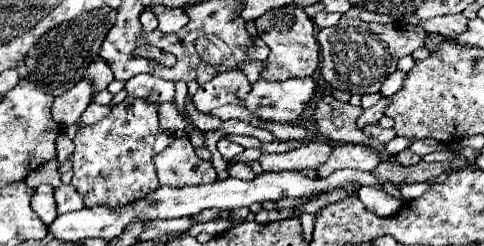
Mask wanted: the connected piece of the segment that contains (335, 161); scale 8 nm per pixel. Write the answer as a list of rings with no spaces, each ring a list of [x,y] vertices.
[[[339,144],[331,150],[327,162],[319,166],[317,174],[321,178],[325,178],[325,176],[331,176],[333,172],[343,170],[343,168],[371,172],[377,168],[377,164],[379,164],[379,156],[373,148],[361,146],[361,144]]]

